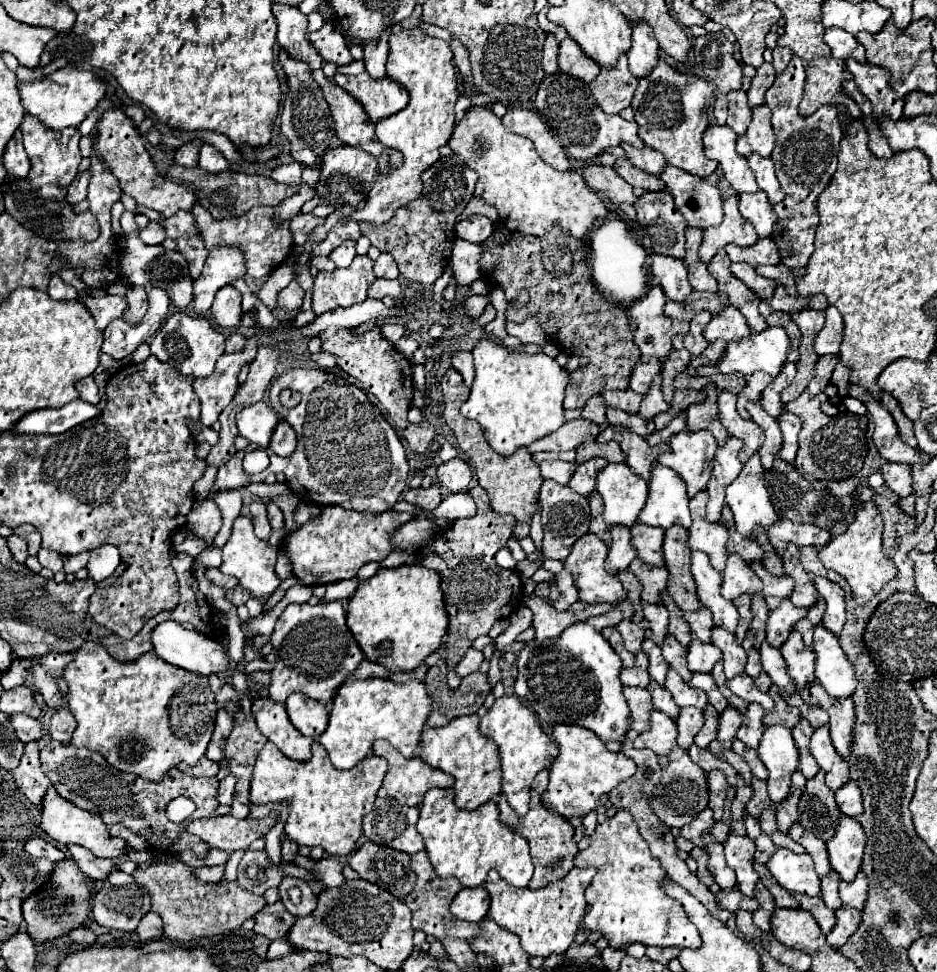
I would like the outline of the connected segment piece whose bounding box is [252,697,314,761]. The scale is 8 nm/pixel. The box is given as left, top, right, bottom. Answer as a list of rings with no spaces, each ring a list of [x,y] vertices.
[[[258,697],[252,703],[252,715],[262,735],[266,735],[286,757],[296,761],[306,761],[310,757],[310,745],[314,739],[292,729],[284,705],[272,701],[270,697]]]

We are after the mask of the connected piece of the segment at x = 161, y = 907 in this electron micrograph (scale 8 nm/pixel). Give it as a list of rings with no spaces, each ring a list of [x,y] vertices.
[[[176,861],[172,865],[154,863],[132,873],[138,885],[144,885],[152,899],[152,911],[164,921],[164,937],[170,941],[192,941],[198,937],[210,937],[224,931],[238,929],[246,919],[254,917],[266,901],[260,895],[240,889],[236,881],[225,886],[212,887],[192,877],[192,871],[186,863]]]

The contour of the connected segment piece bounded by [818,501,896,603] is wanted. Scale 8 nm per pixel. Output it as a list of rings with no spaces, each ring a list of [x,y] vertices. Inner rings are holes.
[[[868,501],[864,507],[856,509],[854,521],[848,525],[848,529],[842,535],[834,535],[826,545],[818,549],[818,557],[824,563],[824,567],[840,573],[848,581],[856,603],[866,603],[896,575],[894,563],[886,559],[882,553],[880,535],[882,535],[882,519],[874,503]]]

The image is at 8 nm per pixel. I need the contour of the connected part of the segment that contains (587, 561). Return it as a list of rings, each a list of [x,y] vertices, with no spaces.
[[[586,533],[572,545],[572,553],[564,559],[564,569],[574,577],[580,601],[614,603],[626,599],[620,581],[604,569],[608,547],[602,539]]]

